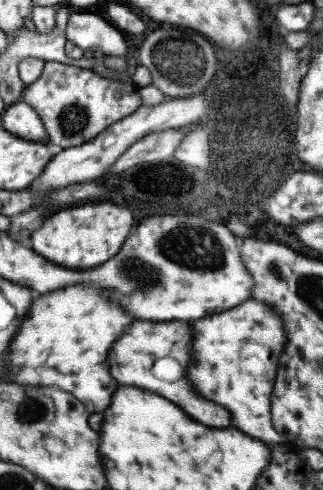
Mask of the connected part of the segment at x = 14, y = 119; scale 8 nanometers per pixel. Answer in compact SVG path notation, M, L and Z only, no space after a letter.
M24 100L10 105L2 116L2 126L5 130L33 142L50 143L45 123L41 115Z

